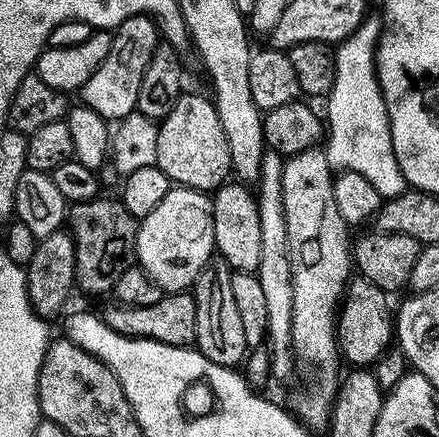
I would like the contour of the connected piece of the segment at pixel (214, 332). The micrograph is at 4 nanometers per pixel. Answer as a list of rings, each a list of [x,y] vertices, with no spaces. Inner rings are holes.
[[[213,259],[198,274],[194,285],[196,297],[196,338],[194,347],[197,352],[210,358],[218,366],[236,368],[245,363],[250,349],[246,342],[246,330],[238,315],[238,306],[234,302],[234,290],[230,290],[233,269],[223,259]]]

